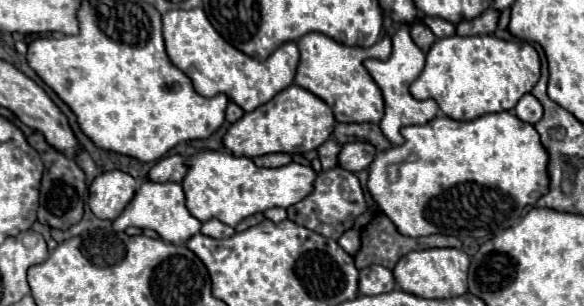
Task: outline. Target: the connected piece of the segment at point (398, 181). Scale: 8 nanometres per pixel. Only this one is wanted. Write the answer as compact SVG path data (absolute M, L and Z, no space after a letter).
M509 111L489 113L473 121L455 121L447 115L437 115L425 125L403 127L401 135L405 139L403 145L375 155L369 165L367 189L397 231L407 237L443 233L461 239L489 239L515 225L521 219L521 211L527 205L535 205L547 193L547 153L539 145L539 133Z

